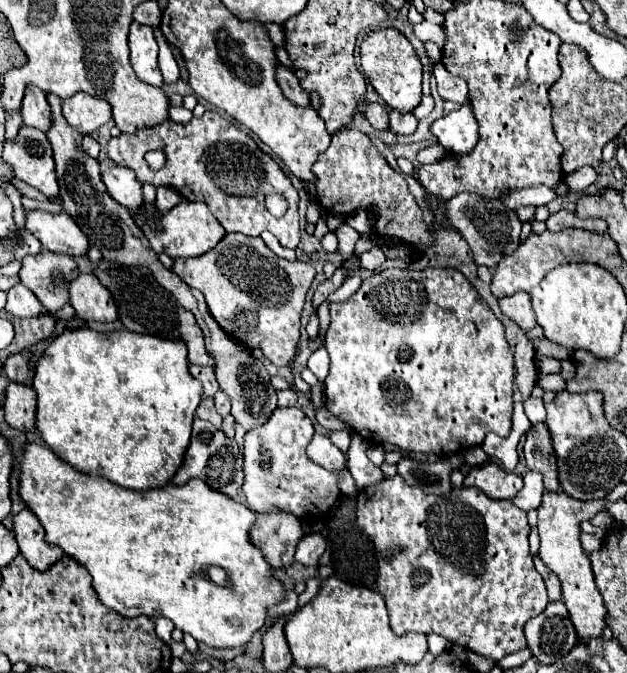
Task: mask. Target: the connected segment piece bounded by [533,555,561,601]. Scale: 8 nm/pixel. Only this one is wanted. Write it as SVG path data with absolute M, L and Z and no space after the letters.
M535 555L533 561L535 561L535 569L543 575L543 581L545 581L545 585L547 585L549 601L557 601L557 599L561 599L561 583L559 583L559 577L555 577L555 575L551 573L551 569L539 559L539 555Z

